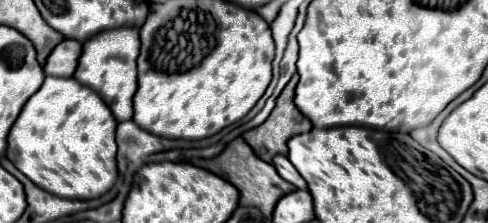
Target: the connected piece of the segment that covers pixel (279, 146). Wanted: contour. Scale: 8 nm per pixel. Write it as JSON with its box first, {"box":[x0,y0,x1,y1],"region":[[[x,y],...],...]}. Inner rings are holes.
{"box":[244,75,312,161],"region":[[[294,75],[288,85],[282,89],[282,93],[276,99],[276,107],[272,109],[270,117],[244,133],[244,141],[268,161],[270,155],[286,155],[288,153],[288,139],[300,133],[306,133],[312,129],[312,123],[296,109],[294,105],[294,87],[298,83],[298,77]]]}

